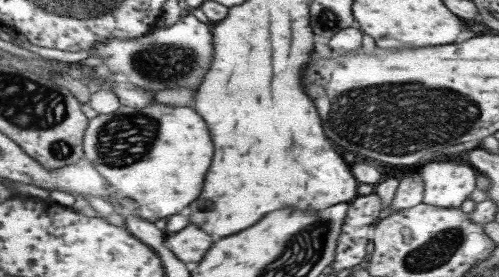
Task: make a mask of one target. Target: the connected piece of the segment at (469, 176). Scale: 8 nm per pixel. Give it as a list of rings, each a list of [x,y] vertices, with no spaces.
[[[450,161],[426,162],[417,172],[423,181],[422,201],[445,208],[459,207],[472,193],[478,173],[470,165]]]

